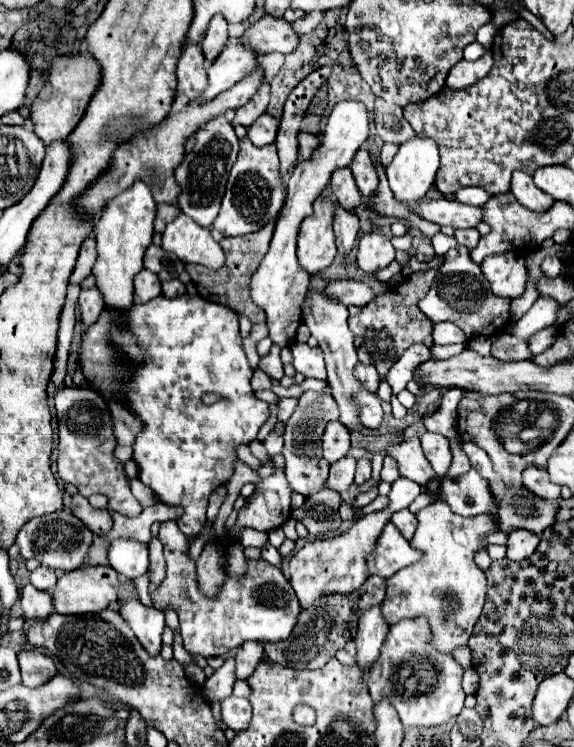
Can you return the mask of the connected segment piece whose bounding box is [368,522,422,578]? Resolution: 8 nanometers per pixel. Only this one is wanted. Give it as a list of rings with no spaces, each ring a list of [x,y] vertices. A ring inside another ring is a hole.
[[[388,522],[380,538],[376,540],[376,550],[372,550],[372,554],[368,556],[368,572],[390,578],[400,568],[410,566],[420,558],[420,552],[408,544],[408,540],[400,534],[396,526],[392,526],[392,522]]]

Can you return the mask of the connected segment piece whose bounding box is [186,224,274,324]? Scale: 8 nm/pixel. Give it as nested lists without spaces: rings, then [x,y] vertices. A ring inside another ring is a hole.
[[[268,224],[264,226],[262,230],[258,232],[252,232],[248,236],[236,236],[236,238],[222,238],[220,246],[226,254],[226,264],[218,270],[208,270],[206,266],[198,266],[198,264],[186,264],[186,272],[190,274],[192,282],[196,284],[196,290],[200,296],[204,296],[206,300],[210,302],[218,302],[218,304],[224,304],[228,308],[232,308],[234,312],[238,314],[244,314],[246,318],[250,318],[252,324],[256,322],[264,322],[266,320],[266,314],[264,310],[260,310],[252,298],[250,298],[250,278],[252,274],[256,272],[258,264],[262,262],[262,258],[266,256],[268,252],[268,244],[270,244],[270,238],[272,238],[272,232],[274,232],[274,224]]]

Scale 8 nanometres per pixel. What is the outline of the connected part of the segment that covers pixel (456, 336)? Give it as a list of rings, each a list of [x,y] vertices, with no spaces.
[[[452,322],[434,324],[434,344],[456,344],[456,342],[466,342],[464,332],[456,324]]]

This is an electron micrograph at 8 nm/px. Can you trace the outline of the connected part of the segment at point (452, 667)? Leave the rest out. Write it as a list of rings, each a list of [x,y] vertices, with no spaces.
[[[414,618],[414,620],[400,620],[390,626],[388,638],[382,646],[378,662],[368,670],[368,690],[374,698],[374,702],[380,702],[382,698],[388,698],[394,702],[394,708],[402,720],[404,726],[420,726],[420,728],[430,728],[430,726],[442,726],[450,718],[456,718],[460,710],[464,708],[464,690],[460,686],[464,670],[456,664],[456,660],[450,654],[440,654],[428,644],[428,622],[424,618]]]

